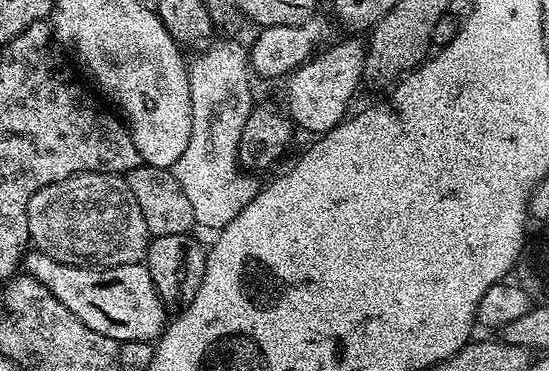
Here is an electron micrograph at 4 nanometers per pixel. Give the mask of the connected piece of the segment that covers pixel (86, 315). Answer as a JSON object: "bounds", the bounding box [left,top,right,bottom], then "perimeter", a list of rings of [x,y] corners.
{"bounds":[23,249,167,343],"perimeter":[[[33,249],[26,254],[23,267],[32,279],[39,280],[52,295],[59,297],[59,301],[63,301],[63,305],[67,305],[67,309],[71,309],[71,313],[75,313],[75,317],[79,317],[79,321],[87,325],[87,329],[95,329],[95,333],[103,333],[103,337],[111,337],[118,343],[153,341],[167,326],[166,304],[162,303],[151,281],[151,273],[146,269],[144,262],[118,267],[72,267],[47,257],[42,251]]]}

